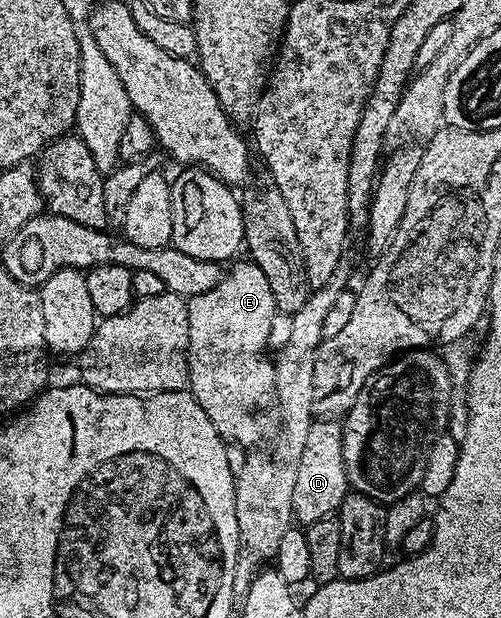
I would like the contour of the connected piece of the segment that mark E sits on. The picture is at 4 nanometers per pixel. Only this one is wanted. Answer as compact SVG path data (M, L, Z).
M243 259L239 265L231 264L229 268L225 270L222 274L222 278L218 280L216 285L212 287L210 291L204 291L202 295L196 295L195 297L189 298L186 302L186 310L188 311L188 339L190 340L190 380L188 382L188 389L189 392L194 396L198 402L201 403L202 409L205 410L206 414L208 415L210 422L216 427L216 431L221 435L223 442L231 443L230 441L235 441L238 445L254 445L250 447L258 447L262 440L265 439L266 436L269 435L270 432L275 432L276 429L276 410L278 409L278 387L276 385L276 375L274 374L274 363L271 357L271 354L268 352L268 343L269 343L269 333L272 327L272 323L276 320L276 313L274 313L274 301L276 301L276 295L272 291L272 287L268 287L268 279L264 279L264 271L260 271L260 267L256 267L253 261L249 259Z

